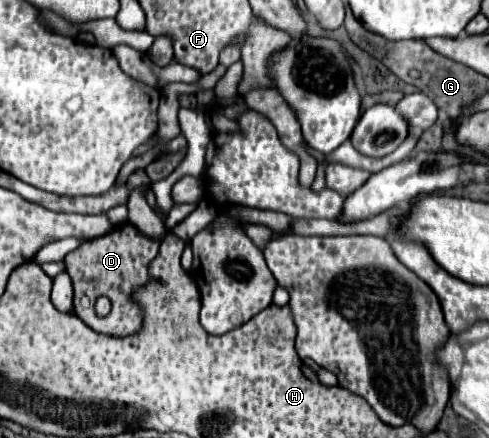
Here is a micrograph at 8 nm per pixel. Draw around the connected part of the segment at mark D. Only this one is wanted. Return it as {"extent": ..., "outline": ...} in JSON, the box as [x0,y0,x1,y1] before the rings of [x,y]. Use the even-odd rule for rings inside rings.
{"extent":[64,223,160,335],"outline":[[[124,223],[124,225],[116,225],[110,233],[90,239],[86,241],[80,249],[72,251],[64,263],[66,263],[66,271],[72,277],[74,283],[74,313],[94,331],[98,333],[106,333],[106,335],[134,335],[142,329],[142,307],[132,299],[132,293],[140,287],[144,287],[146,283],[150,283],[150,273],[148,273],[148,265],[150,261],[156,257],[160,247],[160,241],[144,235],[140,229],[132,227],[132,223]],[[98,297],[108,297],[112,301],[112,311],[106,317],[98,317],[94,311],[94,303]]]}

